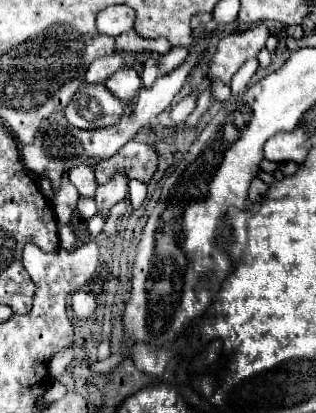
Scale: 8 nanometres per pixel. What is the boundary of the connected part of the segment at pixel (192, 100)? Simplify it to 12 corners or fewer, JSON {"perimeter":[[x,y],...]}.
{"perimeter":[[184,97],[170,109],[174,123],[184,123],[196,107],[196,97]]}

